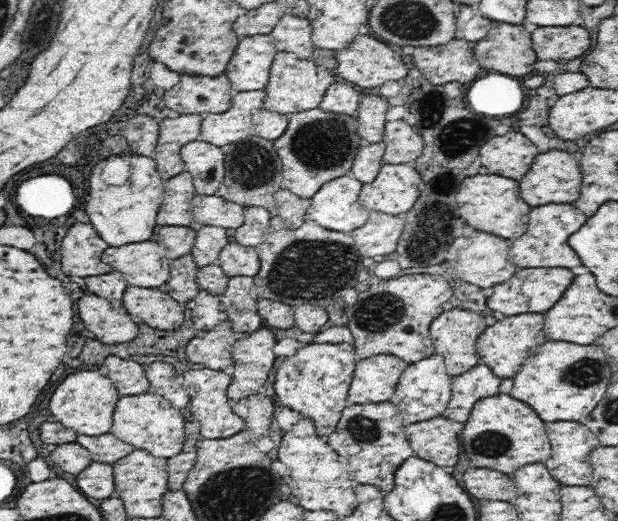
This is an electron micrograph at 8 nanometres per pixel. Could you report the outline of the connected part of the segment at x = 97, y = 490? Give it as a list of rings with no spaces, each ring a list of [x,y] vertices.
[[[92,462],[86,470],[76,475],[78,490],[87,498],[102,499],[112,496],[114,490],[114,476],[110,464],[96,464]]]

